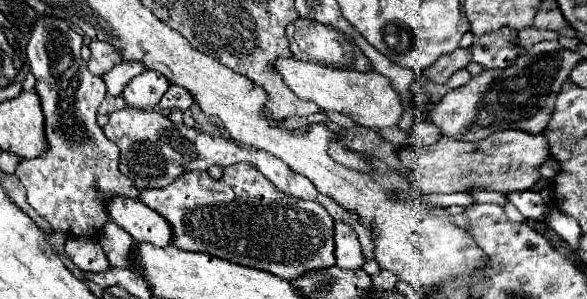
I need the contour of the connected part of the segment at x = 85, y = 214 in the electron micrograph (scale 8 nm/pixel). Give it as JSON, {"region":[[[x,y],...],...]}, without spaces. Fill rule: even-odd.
{"region":[[[40,16],[26,46],[30,70],[36,76],[36,94],[46,116],[46,138],[50,150],[32,160],[20,160],[16,176],[26,188],[28,204],[46,218],[52,228],[66,236],[94,236],[108,222],[106,200],[114,194],[138,198],[138,190],[118,170],[118,146],[110,142],[96,124],[96,108],[106,96],[102,78],[90,74],[80,58],[82,36],[64,20]],[[100,186],[100,200],[96,200]]]}

